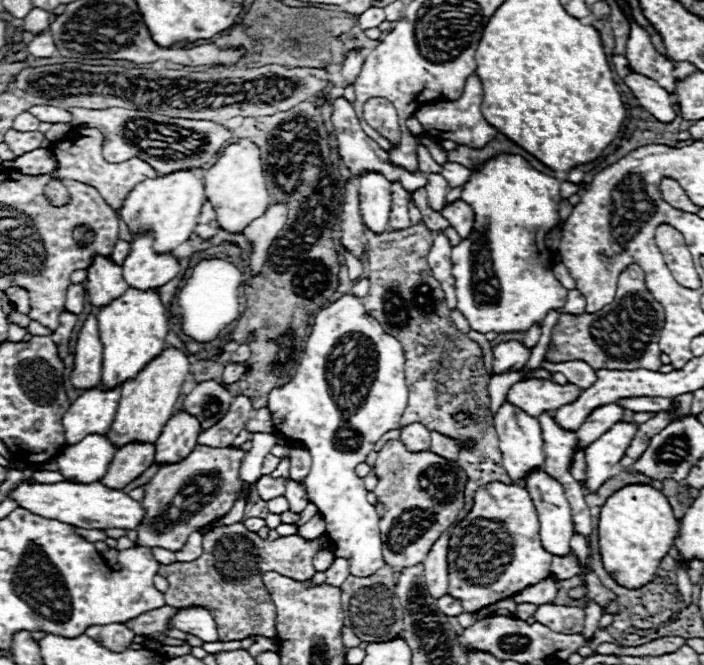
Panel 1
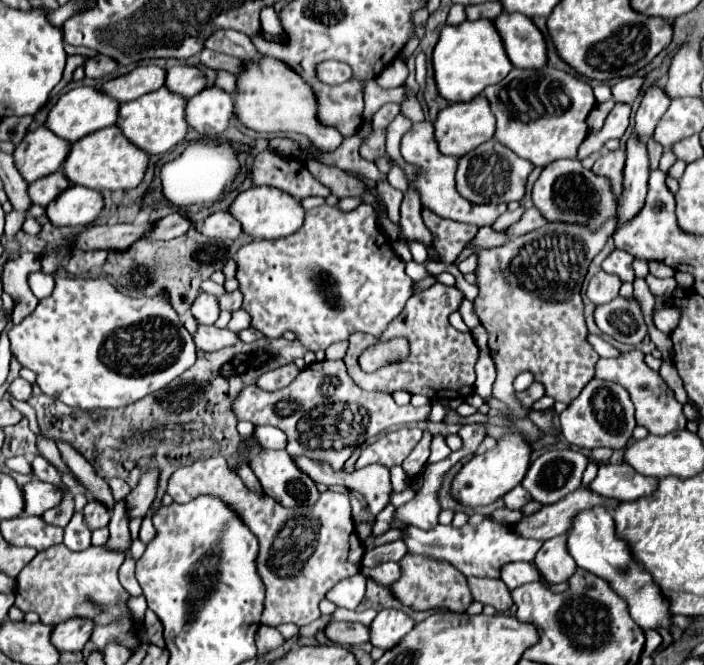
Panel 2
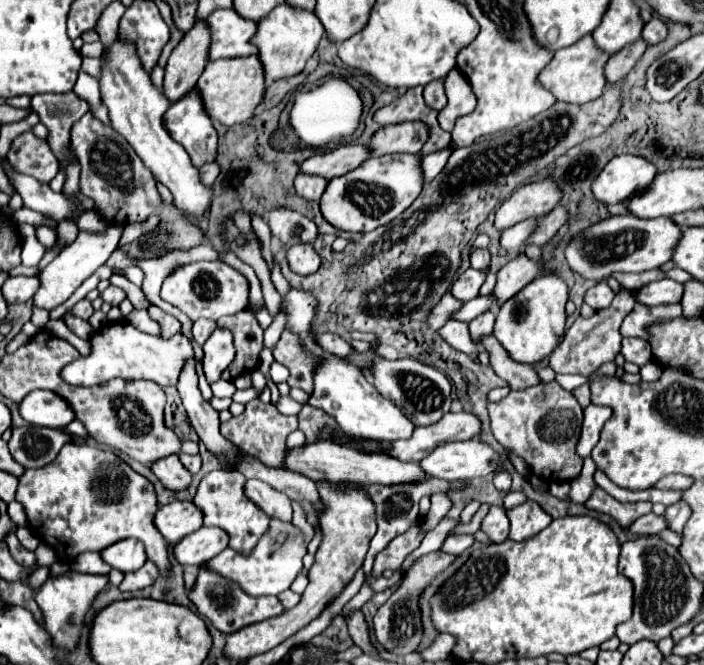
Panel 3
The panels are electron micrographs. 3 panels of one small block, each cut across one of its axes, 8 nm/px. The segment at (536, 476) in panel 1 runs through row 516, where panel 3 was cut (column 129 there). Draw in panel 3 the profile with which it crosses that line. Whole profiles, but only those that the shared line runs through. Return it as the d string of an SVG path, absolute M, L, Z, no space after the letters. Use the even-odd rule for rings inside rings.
M120 540L120 544L112 544L112 548L106 548L102 556L112 568L120 572L138 570L146 562L144 544L140 544L140 540Z

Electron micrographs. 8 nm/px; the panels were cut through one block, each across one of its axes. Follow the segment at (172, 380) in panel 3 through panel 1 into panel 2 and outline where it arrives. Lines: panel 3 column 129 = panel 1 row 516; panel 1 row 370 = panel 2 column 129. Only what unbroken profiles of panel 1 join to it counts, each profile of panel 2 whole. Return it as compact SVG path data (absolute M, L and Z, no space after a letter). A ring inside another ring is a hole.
M56 276L56 286L52 296L44 298L38 302L36 310L24 318L18 326L12 326L8 330L8 338L10 338L10 352L12 356L16 356L16 360L24 366L36 372L36 384L40 386L40 390L46 396L52 396L72 408L120 408L120 406L128 406L140 398L144 398L146 394L152 394L156 390L162 390L168 382L172 382L174 378L178 378L184 370L188 370L194 360L196 360L196 346L192 336L188 334L188 330L182 326L176 310L170 306L170 298L168 294L158 294L158 296L144 296L144 298L130 298L122 292L118 292L106 278L74 278L74 276Z

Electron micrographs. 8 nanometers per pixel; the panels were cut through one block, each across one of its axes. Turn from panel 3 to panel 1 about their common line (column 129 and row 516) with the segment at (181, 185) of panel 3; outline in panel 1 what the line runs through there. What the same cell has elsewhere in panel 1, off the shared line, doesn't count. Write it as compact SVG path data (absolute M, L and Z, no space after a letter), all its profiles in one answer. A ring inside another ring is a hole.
M26 468L24 482L18 484L14 490L8 492L8 498L16 500L20 508L28 508L36 512L38 516L60 520L64 524L80 526L80 528L122 528L122 530L134 530L140 520L144 518L144 508L138 500L132 500L126 492L106 488L102 482L92 484L78 484L78 482L56 482L56 484L40 484L32 482L33 471Z

